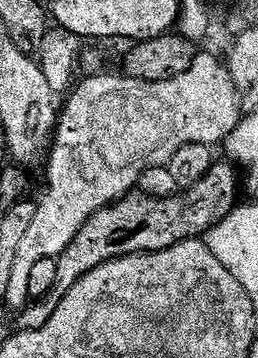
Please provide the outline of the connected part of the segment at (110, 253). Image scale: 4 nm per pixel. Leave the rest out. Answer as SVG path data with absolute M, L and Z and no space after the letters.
M213 162L210 173L198 181L198 185L177 190L175 195L158 199L149 195L133 193L123 195L113 203L107 203L98 213L86 220L82 229L66 245L66 249L56 259L58 277L54 277L54 289L46 297L29 302L19 312L16 319L17 332L42 329L54 317L54 309L66 297L66 293L77 281L103 263L109 263L131 255L152 255L162 249L170 249L187 239L200 239L207 236L214 225L225 219L236 206L242 195L242 179L231 162Z

